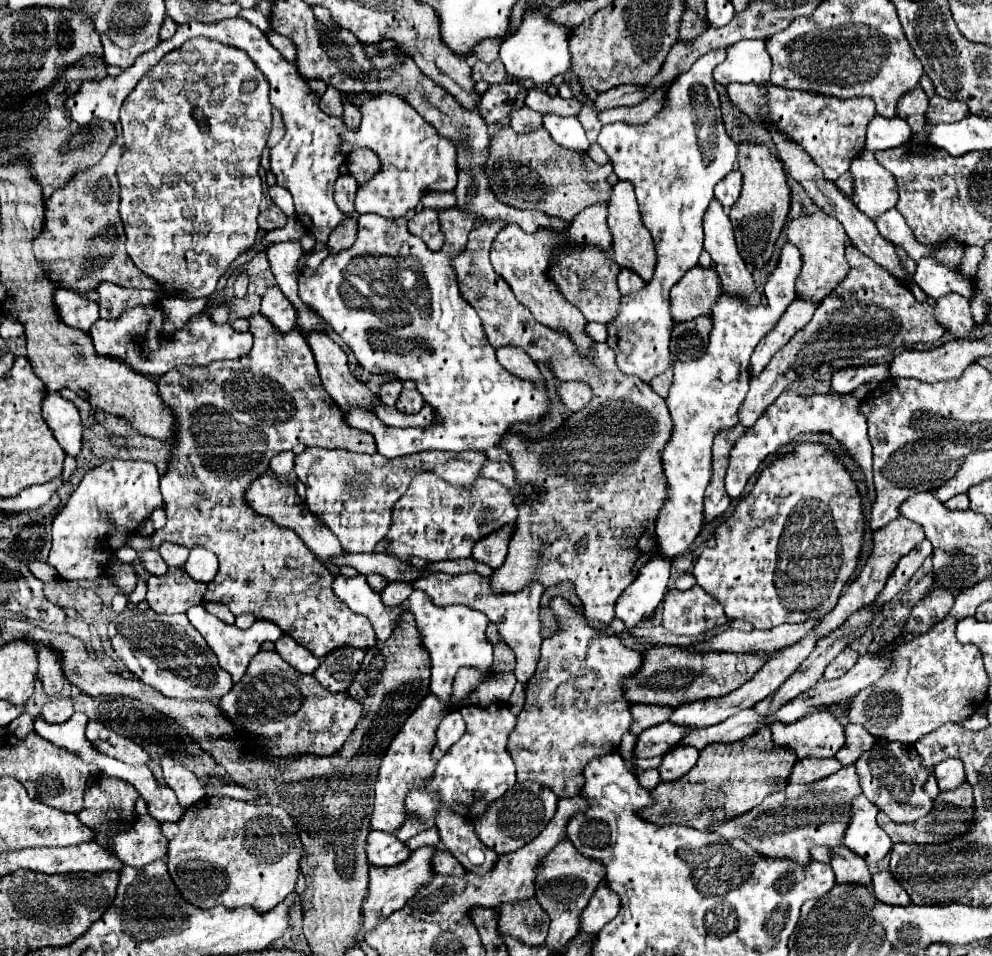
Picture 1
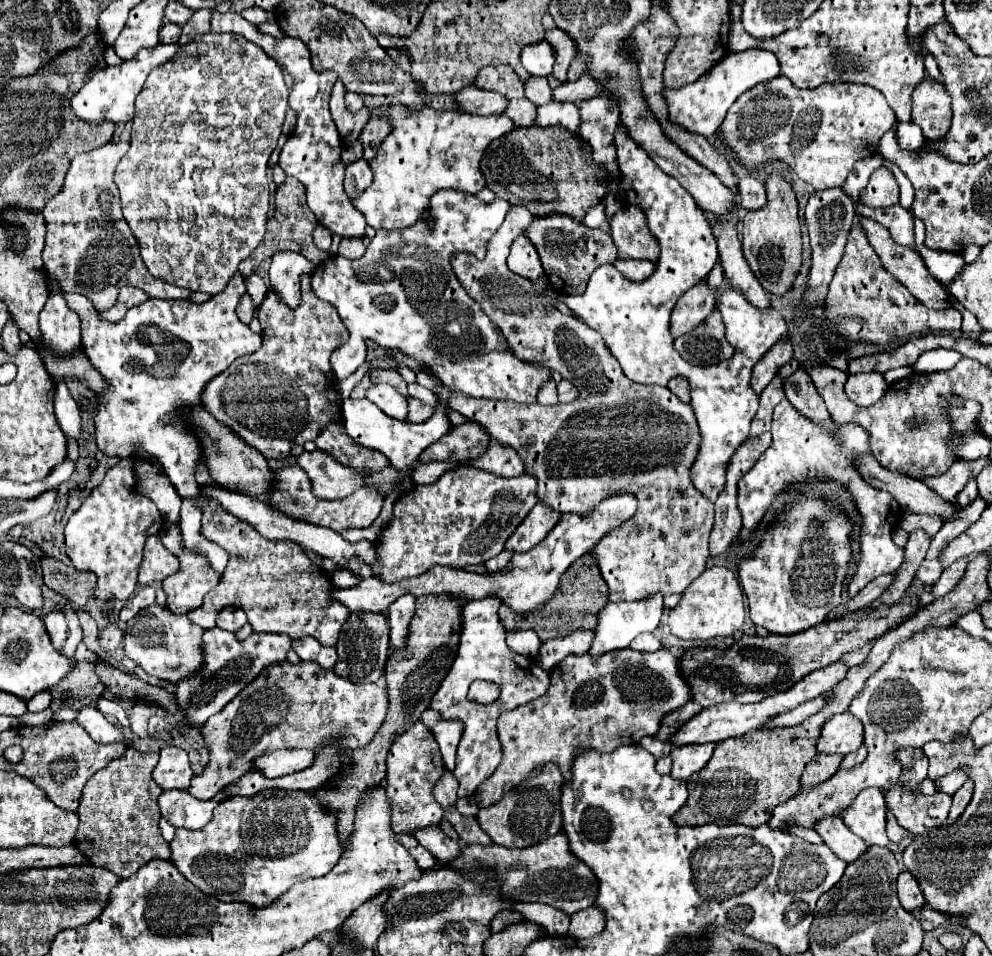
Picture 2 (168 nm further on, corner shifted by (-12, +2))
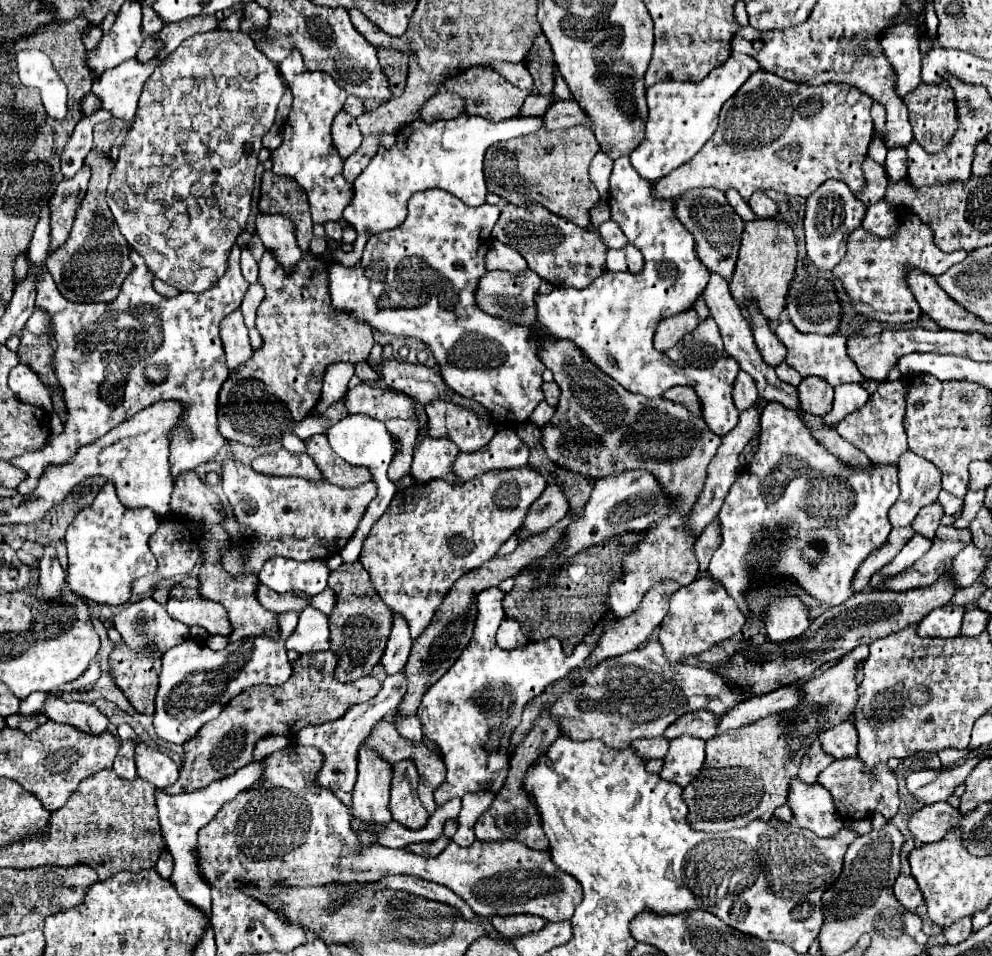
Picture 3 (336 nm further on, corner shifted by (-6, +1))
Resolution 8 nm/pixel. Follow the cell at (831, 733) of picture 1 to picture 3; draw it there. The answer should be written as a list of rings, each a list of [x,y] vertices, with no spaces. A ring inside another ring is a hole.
[[[843,720],[841,724],[819,734],[819,742],[827,754],[833,758],[857,756],[857,732],[851,720]]]

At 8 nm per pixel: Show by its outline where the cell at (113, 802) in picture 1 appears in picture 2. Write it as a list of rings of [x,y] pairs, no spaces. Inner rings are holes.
[[[129,747],[121,759],[111,761],[85,783],[77,809],[79,827],[73,845],[85,851],[89,865],[105,867],[125,879],[151,859],[169,859],[169,843],[159,833],[161,811],[157,797],[163,789],[151,777],[157,759],[157,753],[141,753]]]

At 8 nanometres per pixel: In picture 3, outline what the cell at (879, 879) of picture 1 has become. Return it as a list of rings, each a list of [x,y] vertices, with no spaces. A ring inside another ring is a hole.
[[[901,874],[901,876],[897,878],[895,886],[893,886],[893,894],[895,894],[895,898],[897,898],[907,910],[911,910],[911,912],[923,902],[923,894],[919,892],[917,882],[915,882],[913,876],[903,876],[903,874]]]

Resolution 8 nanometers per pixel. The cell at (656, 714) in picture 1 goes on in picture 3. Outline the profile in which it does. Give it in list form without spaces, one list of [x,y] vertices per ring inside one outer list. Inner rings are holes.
[[[707,710],[687,712],[679,720],[675,720],[663,736],[667,740],[673,740],[673,738],[679,738],[683,734],[689,734],[689,736],[695,736],[701,740],[709,740],[715,736],[715,724],[717,724],[717,718]]]

